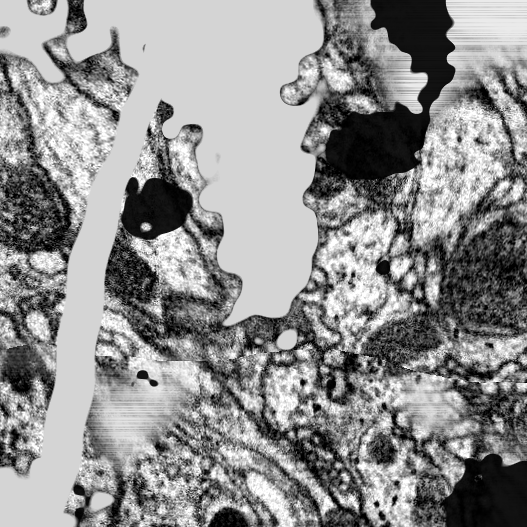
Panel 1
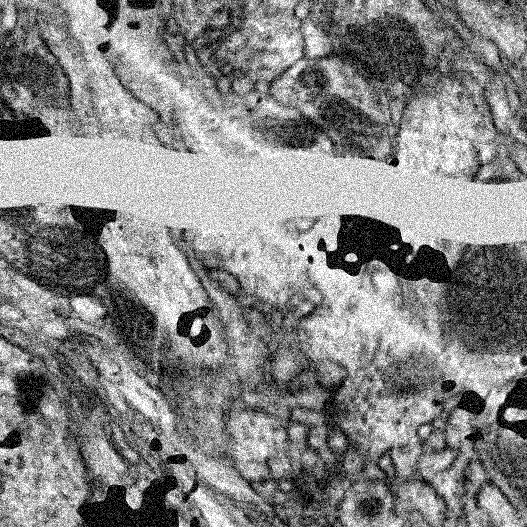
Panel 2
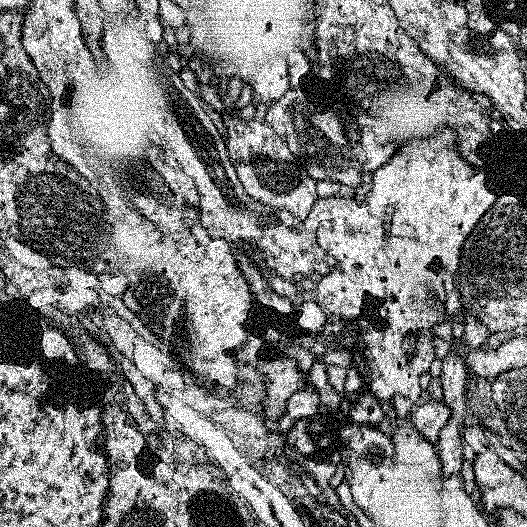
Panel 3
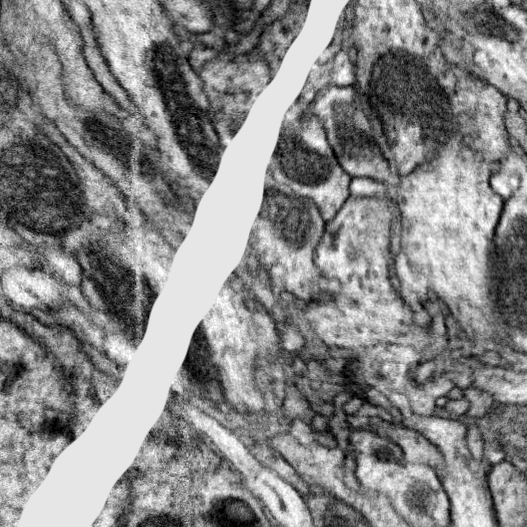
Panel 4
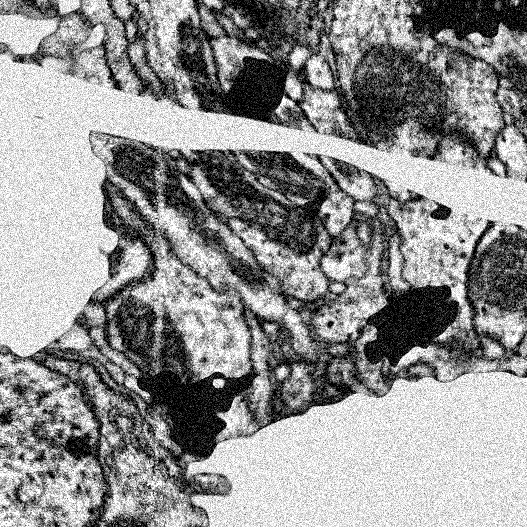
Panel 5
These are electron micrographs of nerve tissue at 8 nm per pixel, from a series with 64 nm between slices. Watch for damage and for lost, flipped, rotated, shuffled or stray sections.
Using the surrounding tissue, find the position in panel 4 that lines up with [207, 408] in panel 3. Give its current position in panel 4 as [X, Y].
[221, 415]

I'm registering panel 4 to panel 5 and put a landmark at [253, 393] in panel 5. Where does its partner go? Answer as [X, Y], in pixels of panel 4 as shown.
[276, 382]

